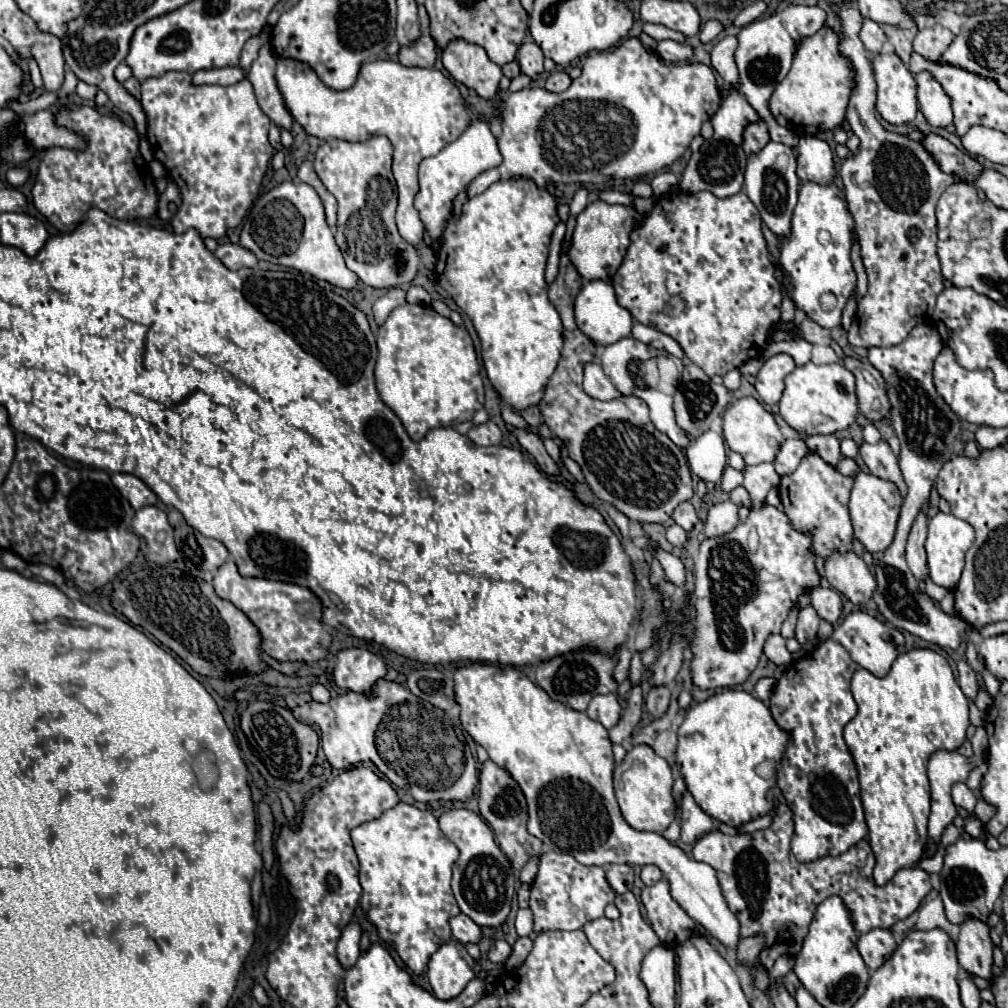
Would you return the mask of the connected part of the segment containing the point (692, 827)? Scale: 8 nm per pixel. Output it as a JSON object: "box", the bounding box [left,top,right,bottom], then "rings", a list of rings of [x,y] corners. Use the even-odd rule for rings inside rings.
{"box":[682,793,714,843],"rings":[[[690,793],[684,795],[682,799],[682,841],[684,843],[696,843],[702,835],[710,833],[714,829],[714,819],[710,815],[706,815],[696,801],[692,799]]]}

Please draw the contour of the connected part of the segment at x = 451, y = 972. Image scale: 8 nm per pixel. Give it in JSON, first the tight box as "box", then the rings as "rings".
{"box":[428,941,476,1001],"rings":[[[458,941],[444,943],[428,963],[428,979],[436,997],[450,1001],[464,991],[464,985],[476,977],[474,959]]]}

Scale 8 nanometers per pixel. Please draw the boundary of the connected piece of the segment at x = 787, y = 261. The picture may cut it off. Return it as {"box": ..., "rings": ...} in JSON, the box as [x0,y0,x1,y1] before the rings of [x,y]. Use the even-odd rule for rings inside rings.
{"box":[780,183,856,329],"rings":[[[802,183],[792,217],[792,233],[790,237],[780,239],[780,267],[790,279],[788,293],[796,307],[824,329],[834,329],[840,325],[842,311],[848,299],[856,293],[856,271],[850,259],[854,239],[856,223],[852,221],[844,191],[834,183]],[[824,295],[834,297],[832,309],[822,307]]]}

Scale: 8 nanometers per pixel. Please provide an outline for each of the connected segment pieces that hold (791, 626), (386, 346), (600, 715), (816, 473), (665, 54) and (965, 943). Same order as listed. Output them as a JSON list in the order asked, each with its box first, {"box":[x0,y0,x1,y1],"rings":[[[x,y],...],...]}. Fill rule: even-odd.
[{"box":[782,607,798,639],"rings":[[[794,607],[792,611],[790,611],[790,615],[788,615],[788,619],[784,621],[784,625],[782,625],[782,637],[784,639],[792,639],[794,637],[794,629],[796,629],[796,621],[798,621],[798,607]]]},{"box":[376,305,484,441],"rings":[[[430,305],[396,307],[380,327],[376,343],[376,389],[414,441],[420,441],[428,429],[470,421],[484,407],[484,383],[468,331],[438,315]]]},{"box":[586,693,620,729],"rings":[[[606,693],[606,695],[596,695],[588,709],[586,709],[586,715],[598,723],[602,723],[606,729],[614,727],[620,719],[620,705],[618,705],[618,699],[614,693]]]},{"box":[778,453,854,557],"rings":[[[808,453],[798,469],[790,475],[784,475],[778,491],[784,503],[784,513],[790,517],[792,525],[800,531],[810,531],[814,539],[814,553],[828,557],[828,553],[848,553],[852,551],[852,523],[848,515],[848,495],[852,489],[854,477],[846,477],[836,471],[832,465],[822,461],[816,453]]]},{"box":[656,41,692,63],"rings":[[[658,41],[656,53],[670,63],[678,63],[678,61],[686,61],[692,55],[692,49],[684,43],[676,43],[676,41]]]},{"box":[956,919,992,979],"rings":[[[968,919],[960,925],[960,937],[956,939],[958,949],[958,963],[964,973],[990,979],[992,973],[992,939],[990,927],[978,919]]]}]

